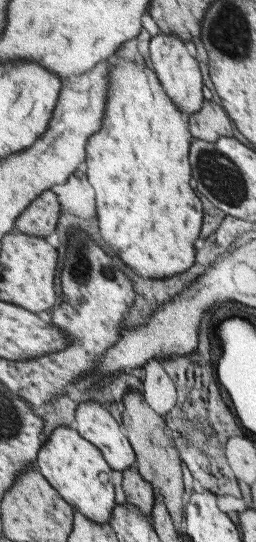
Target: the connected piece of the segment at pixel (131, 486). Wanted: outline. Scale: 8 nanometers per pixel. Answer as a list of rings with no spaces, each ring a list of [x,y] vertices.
[[[136,465],[122,471],[120,485],[126,501],[141,509],[146,515],[149,515],[154,502],[154,491],[151,484],[147,483],[138,474],[138,467]]]

